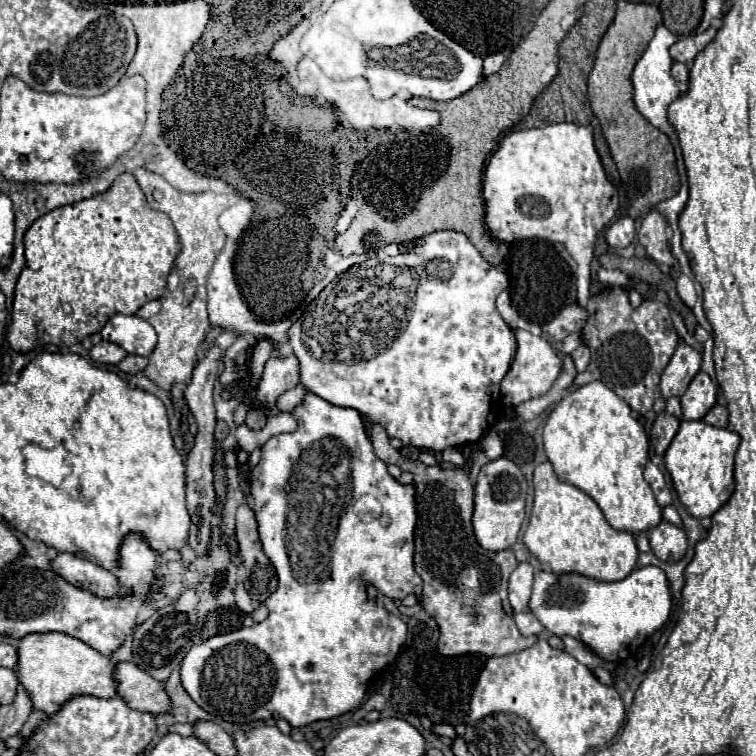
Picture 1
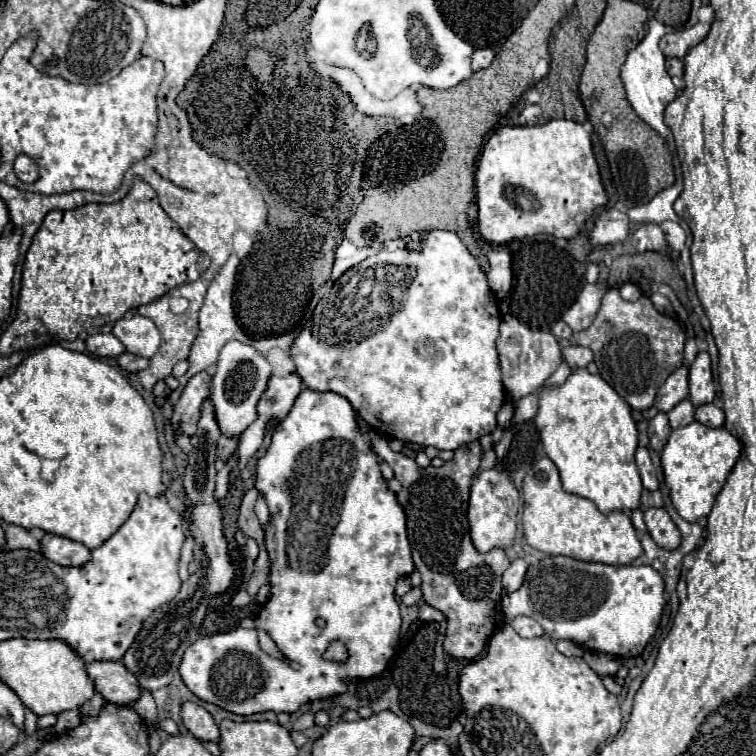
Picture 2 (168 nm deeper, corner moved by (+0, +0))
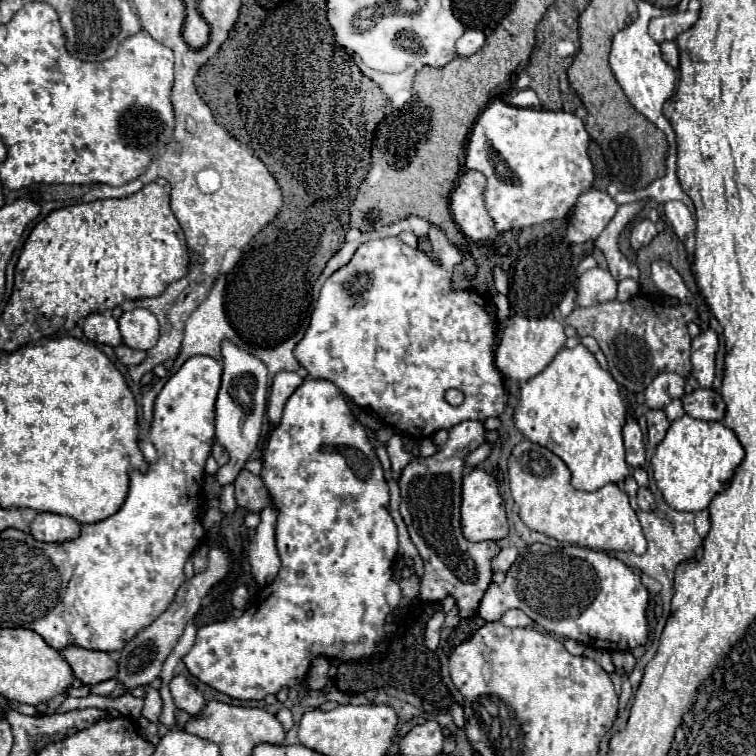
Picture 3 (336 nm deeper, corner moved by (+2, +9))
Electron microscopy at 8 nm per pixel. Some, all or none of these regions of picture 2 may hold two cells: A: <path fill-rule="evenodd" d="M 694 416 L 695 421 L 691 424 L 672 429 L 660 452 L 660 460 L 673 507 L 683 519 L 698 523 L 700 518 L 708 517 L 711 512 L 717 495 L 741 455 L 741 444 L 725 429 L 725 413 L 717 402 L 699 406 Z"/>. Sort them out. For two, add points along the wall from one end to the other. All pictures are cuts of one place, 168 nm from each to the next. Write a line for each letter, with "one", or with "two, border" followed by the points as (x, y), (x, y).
A: two, border (695, 421), (700, 421), (711, 427), (723, 427)

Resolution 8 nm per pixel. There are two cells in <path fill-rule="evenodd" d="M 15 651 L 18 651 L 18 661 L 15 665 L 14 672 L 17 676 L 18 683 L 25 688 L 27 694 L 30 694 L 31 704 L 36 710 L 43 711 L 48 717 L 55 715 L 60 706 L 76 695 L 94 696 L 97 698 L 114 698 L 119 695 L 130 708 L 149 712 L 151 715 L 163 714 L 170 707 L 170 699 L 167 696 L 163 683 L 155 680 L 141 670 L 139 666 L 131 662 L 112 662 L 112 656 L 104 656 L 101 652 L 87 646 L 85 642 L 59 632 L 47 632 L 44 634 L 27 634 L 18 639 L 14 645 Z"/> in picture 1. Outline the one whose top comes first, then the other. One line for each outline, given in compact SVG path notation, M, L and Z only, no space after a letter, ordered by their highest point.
M59 632L34 633L18 639L14 647L18 651L14 669L18 683L30 694L33 708L43 711L48 717L55 715L64 702L76 695L104 699L118 696L112 656L104 656L79 638Z
M131 662L115 663L113 678L117 683L117 694L130 708L149 712L151 715L163 714L170 707L163 683L155 680Z

